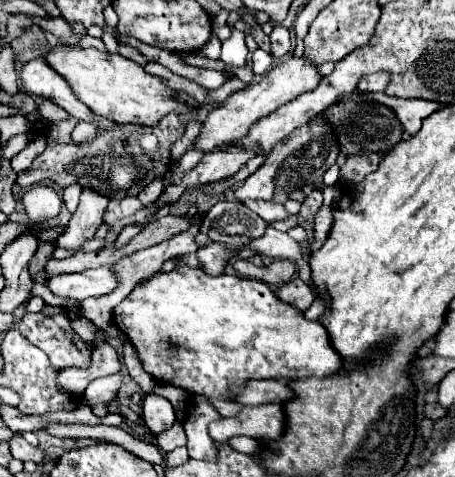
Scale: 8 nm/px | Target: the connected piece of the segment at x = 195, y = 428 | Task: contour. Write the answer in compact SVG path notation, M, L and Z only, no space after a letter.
M192 395L192 405L188 408L183 427L188 437L188 455L200 461L216 461L216 443L208 435L208 425L218 421L222 415L204 395Z

